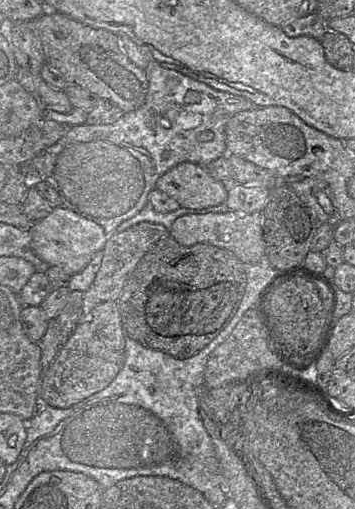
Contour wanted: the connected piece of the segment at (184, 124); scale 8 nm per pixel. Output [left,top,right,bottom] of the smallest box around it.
[17,62,259,238]

